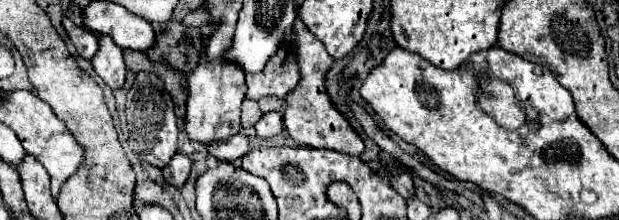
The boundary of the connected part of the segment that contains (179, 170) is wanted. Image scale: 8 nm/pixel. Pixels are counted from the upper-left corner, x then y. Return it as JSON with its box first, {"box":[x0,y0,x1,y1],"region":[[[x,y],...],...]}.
{"box":[163,153,191,189],"region":[[[177,153],[175,157],[171,157],[171,161],[163,167],[163,177],[169,185],[181,189],[189,177],[191,171],[191,159],[187,155]]]}

